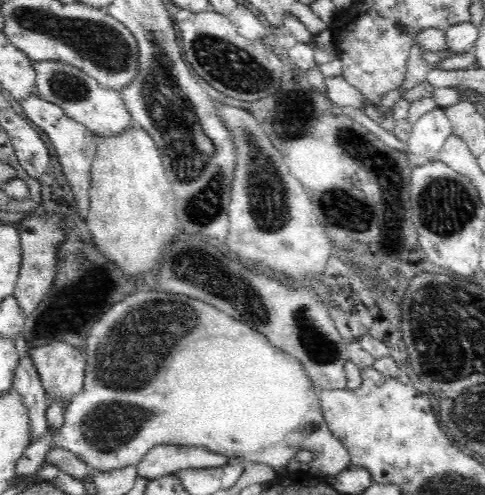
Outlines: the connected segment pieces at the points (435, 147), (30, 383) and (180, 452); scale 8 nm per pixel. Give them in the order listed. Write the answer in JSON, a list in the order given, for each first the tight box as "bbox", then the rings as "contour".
[{"bbox":[407,106,452,158],"contour":[[[438,106],[432,112],[424,113],[413,124],[407,143],[412,154],[416,154],[416,156],[422,154],[422,156],[432,158],[452,134],[450,119],[444,109]]]},{"bbox":[13,354,47,440],"contour":[[[28,354],[18,360],[13,379],[14,391],[20,393],[22,403],[28,407],[28,415],[32,421],[32,439],[39,440],[47,434],[47,407],[46,390],[42,385],[42,378],[38,373],[32,357]]]},{"bbox":[137,444,228,479],"contour":[[[160,444],[137,464],[139,476],[155,479],[176,475],[186,469],[211,469],[224,466],[228,458],[195,445]]]}]

